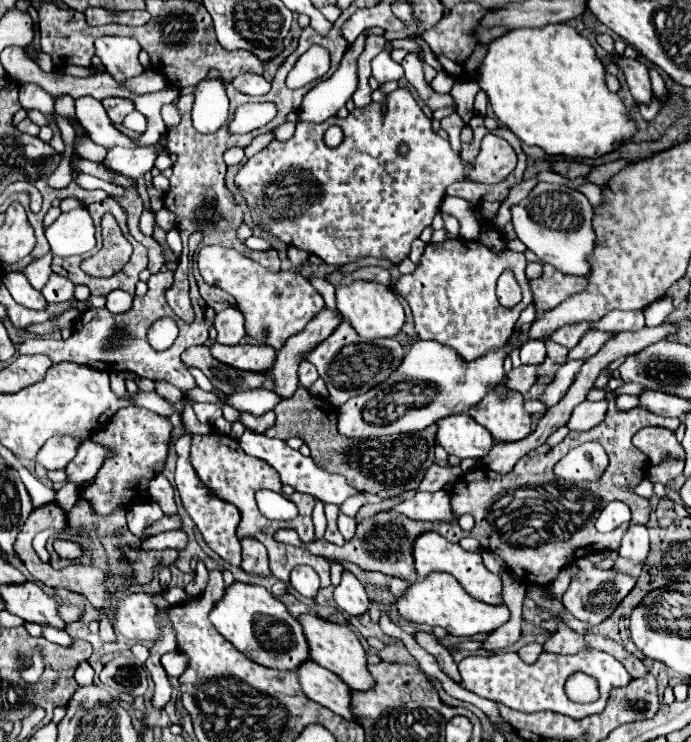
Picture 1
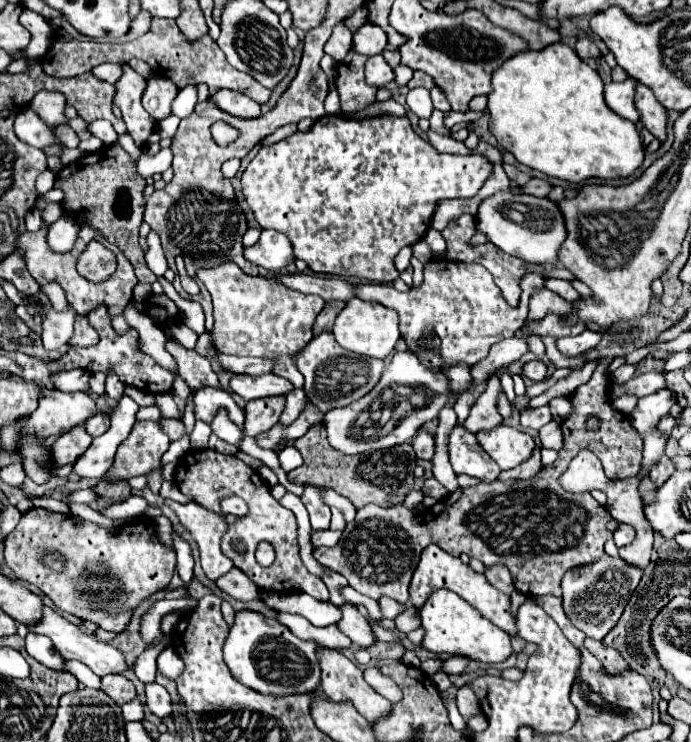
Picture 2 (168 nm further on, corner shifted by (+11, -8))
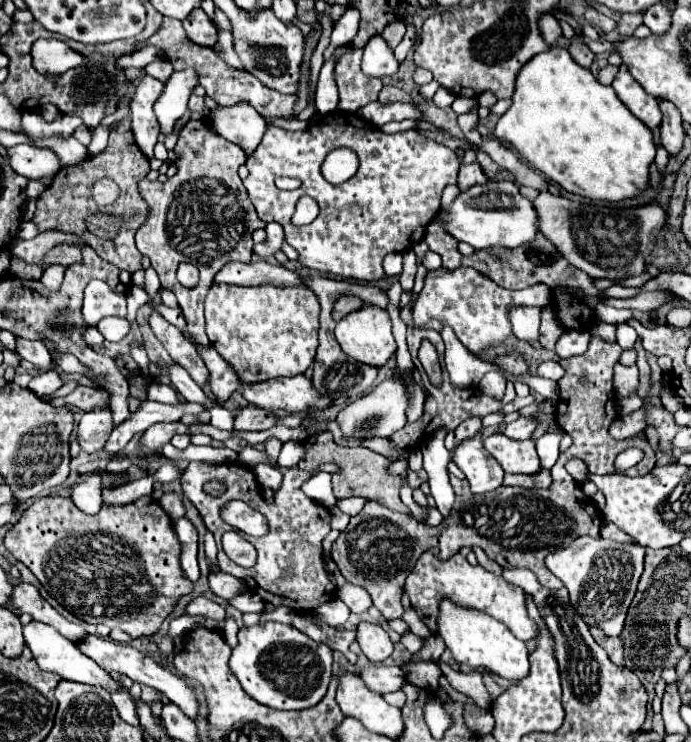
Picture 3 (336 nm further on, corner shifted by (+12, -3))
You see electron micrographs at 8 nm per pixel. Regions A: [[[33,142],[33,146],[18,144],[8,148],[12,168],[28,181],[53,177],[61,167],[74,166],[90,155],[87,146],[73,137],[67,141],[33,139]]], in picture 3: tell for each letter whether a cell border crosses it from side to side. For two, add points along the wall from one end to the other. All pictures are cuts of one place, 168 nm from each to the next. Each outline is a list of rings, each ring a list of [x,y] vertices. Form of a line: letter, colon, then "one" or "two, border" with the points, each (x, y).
A: two, border (34, 146), (50, 148), (59, 159), (61, 166)

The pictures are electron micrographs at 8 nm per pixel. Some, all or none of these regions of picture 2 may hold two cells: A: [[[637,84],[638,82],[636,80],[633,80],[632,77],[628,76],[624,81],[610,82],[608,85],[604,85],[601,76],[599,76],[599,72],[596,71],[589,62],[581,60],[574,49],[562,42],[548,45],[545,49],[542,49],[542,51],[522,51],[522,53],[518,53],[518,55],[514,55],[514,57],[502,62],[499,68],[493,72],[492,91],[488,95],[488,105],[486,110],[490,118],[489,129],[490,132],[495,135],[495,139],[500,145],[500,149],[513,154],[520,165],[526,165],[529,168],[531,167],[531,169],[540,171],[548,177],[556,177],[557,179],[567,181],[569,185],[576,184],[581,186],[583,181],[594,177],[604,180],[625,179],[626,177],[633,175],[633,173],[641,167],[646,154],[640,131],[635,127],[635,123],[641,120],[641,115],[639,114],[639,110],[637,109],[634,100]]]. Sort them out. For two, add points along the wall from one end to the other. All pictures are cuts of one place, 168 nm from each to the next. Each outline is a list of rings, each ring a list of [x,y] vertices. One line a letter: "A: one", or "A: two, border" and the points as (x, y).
A: two, border (604, 85), (603, 97), (606, 104), (617, 115), (634, 123)

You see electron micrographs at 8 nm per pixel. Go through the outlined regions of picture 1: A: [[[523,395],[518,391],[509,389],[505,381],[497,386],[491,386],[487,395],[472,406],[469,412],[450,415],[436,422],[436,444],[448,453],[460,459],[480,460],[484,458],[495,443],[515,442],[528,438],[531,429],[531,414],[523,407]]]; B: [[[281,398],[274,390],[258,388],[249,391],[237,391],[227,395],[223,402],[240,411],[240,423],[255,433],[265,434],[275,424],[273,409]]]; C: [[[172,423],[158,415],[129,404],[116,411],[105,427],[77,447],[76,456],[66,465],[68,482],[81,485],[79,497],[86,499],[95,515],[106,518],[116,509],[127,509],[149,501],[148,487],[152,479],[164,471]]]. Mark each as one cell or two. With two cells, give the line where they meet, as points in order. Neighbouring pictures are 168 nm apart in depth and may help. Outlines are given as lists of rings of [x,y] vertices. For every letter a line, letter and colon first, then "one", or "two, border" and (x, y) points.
A: two, border (469, 412), (483, 427), (496, 442)
B: two, border (272, 410), (267, 410), (259, 415), (246, 411), (241, 412)
C: two, border (91, 440), (101, 444), (107, 453), (91, 480), (82, 486)

